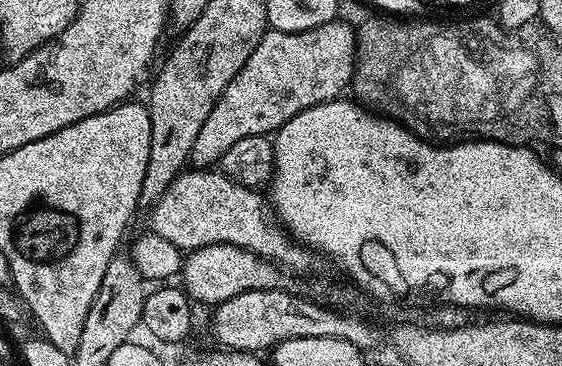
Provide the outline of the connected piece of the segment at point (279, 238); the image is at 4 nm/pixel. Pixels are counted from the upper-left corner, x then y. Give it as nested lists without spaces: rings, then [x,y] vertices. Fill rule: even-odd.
[[[185,169],[176,176],[175,181],[168,186],[158,202],[150,209],[150,215],[152,215],[151,234],[166,237],[166,241],[170,241],[170,245],[180,248],[184,253],[206,245],[218,245],[219,243],[234,245],[252,251],[256,255],[261,255],[263,259],[268,259],[276,266],[283,267],[289,272],[308,273],[304,271],[308,271],[312,267],[313,252],[297,243],[287,230],[277,222],[265,196],[263,199],[260,194],[259,190],[235,183],[219,169]]]

